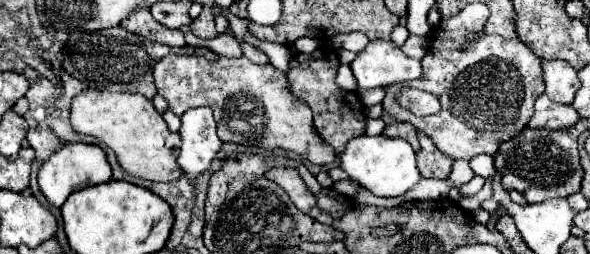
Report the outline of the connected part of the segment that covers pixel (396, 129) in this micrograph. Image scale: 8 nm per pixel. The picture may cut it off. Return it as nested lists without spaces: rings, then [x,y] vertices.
[[[394,122],[390,126],[384,128],[382,132],[384,136],[388,138],[404,138],[412,144],[412,148],[418,152],[420,150],[420,144],[418,144],[418,138],[416,138],[416,128],[412,124],[406,124],[406,122]]]

